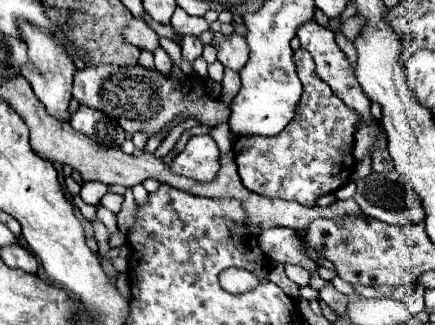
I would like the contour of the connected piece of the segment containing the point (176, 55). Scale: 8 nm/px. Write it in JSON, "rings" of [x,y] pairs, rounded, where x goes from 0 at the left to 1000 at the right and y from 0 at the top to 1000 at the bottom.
{"rings":[[[368,117],[368,142],[391,166],[391,178],[395,178],[400,197],[409,197],[432,234],[441,228],[441,209],[428,209],[428,197],[423,197],[423,185],[418,185],[418,172],[414,172],[414,142],[409,142],[409,135],[400,135],[400,129],[386,123],[386,117]]]}

